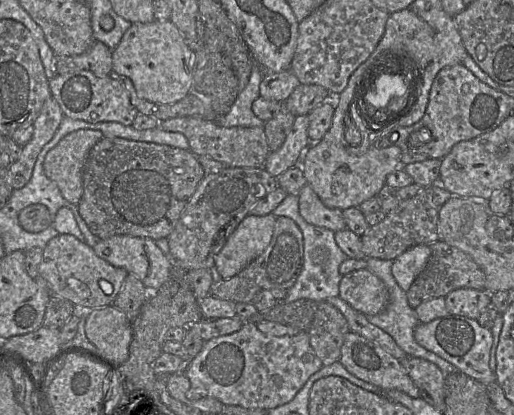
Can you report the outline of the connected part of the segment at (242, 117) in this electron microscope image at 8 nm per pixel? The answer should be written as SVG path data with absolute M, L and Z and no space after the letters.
M258 64L254 67L244 89L238 94L229 111L215 120L223 127L263 127L265 122L260 120L252 111L254 100L260 97L259 86L264 76L264 69Z

